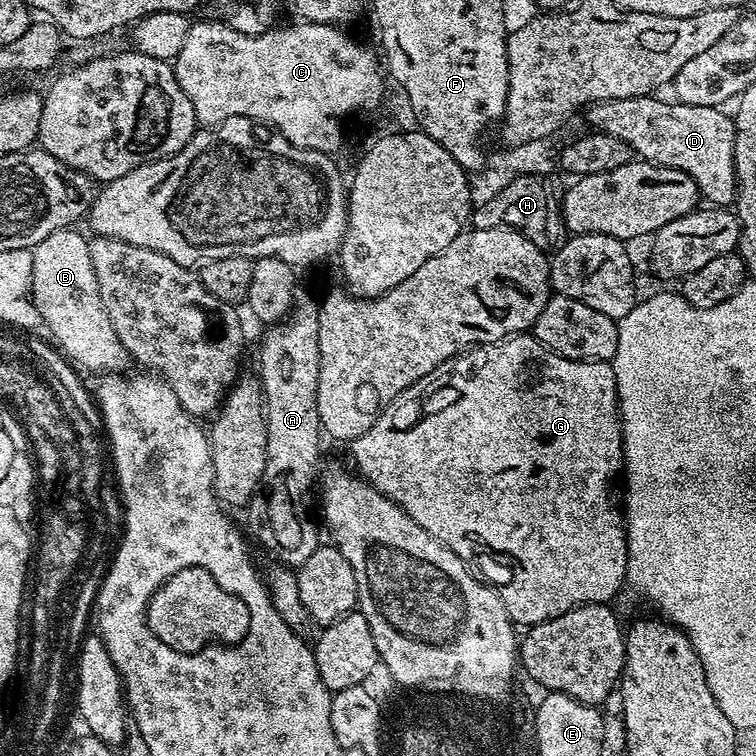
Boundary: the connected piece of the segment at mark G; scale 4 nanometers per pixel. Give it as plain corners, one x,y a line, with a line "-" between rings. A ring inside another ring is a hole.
532,334
507,336
505,340
493,344
478,344
477,347
479,351
466,360
468,364
464,362
464,366
476,366
476,378
474,374
468,374
472,376
472,382
476,382
474,384
476,394
470,396
474,398
474,402
456,402
458,398
454,392
456,390
454,378
458,378
458,374
444,380
443,366
440,366
438,378
436,374
426,374
426,378
402,390
398,398
394,398
392,405
380,413
374,426
366,430
366,434
351,441
353,460
351,463
355,471
383,496
393,500
402,510
406,510
406,514
410,514
410,518
414,518
414,522
418,522
418,526
426,530
426,534
438,538
438,542
454,550
454,554
458,554
465,562
471,562
475,571
487,583
498,589
513,624
517,626
541,624
583,604
612,602
619,594
620,587
623,589
626,584
624,575
628,565
628,537
624,531
621,488
624,471
624,432
620,429
620,403
611,363
606,360
571,360
559,356
557,352
551,352
549,348
544,347
-
488,356
494,358
494,374
486,374
484,366

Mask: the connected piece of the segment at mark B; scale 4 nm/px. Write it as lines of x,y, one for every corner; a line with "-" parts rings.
75,227
54,230
54,234
49,234
36,244
39,249
36,252
36,302
57,339
60,339
68,352
75,355
75,365
81,369
89,368
95,374
120,374
130,364
130,357
118,334
114,334
106,306
102,306
102,290
98,290
98,274
94,274
94,262
90,258
89,237
76,231
80,230

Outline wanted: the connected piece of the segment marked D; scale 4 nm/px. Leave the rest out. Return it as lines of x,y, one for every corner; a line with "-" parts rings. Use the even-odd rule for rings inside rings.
655,95
635,96
603,100
587,109
589,129
605,132
614,138
622,138
639,159
649,160
652,164
670,166
682,170
694,178
700,188
700,195
709,205
732,206
736,202
736,163
734,162
734,138
736,125
733,117
724,113
723,107
690,106
668,100
656,100

